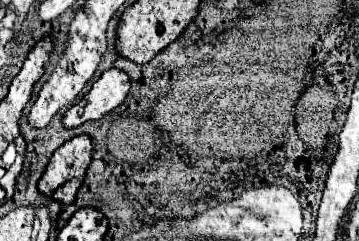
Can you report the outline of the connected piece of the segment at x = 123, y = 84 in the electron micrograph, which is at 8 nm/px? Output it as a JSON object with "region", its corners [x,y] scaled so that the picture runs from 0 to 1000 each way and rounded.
{"region":[[[323,282],[295,290],[251,365],[251,382],[206,432],[173,490],[178,531],[201,539],[234,506],[279,498],[290,473],[334,440],[362,373],[362,324]]]}

